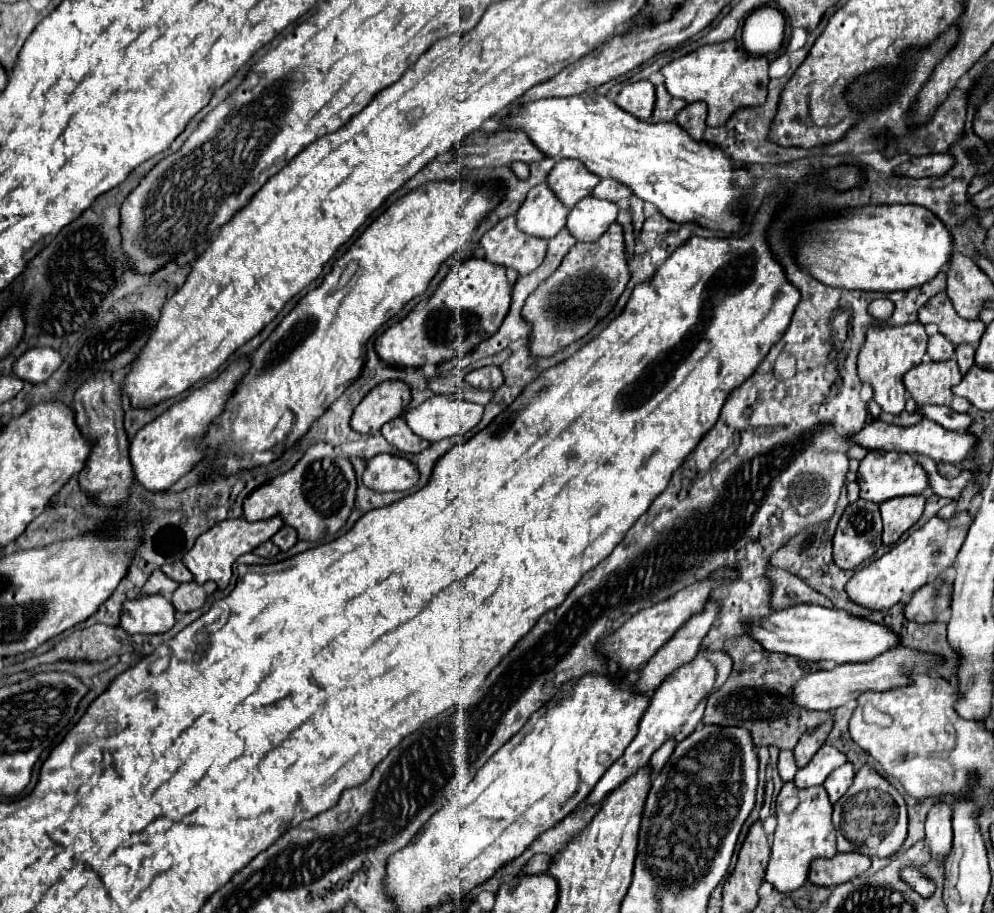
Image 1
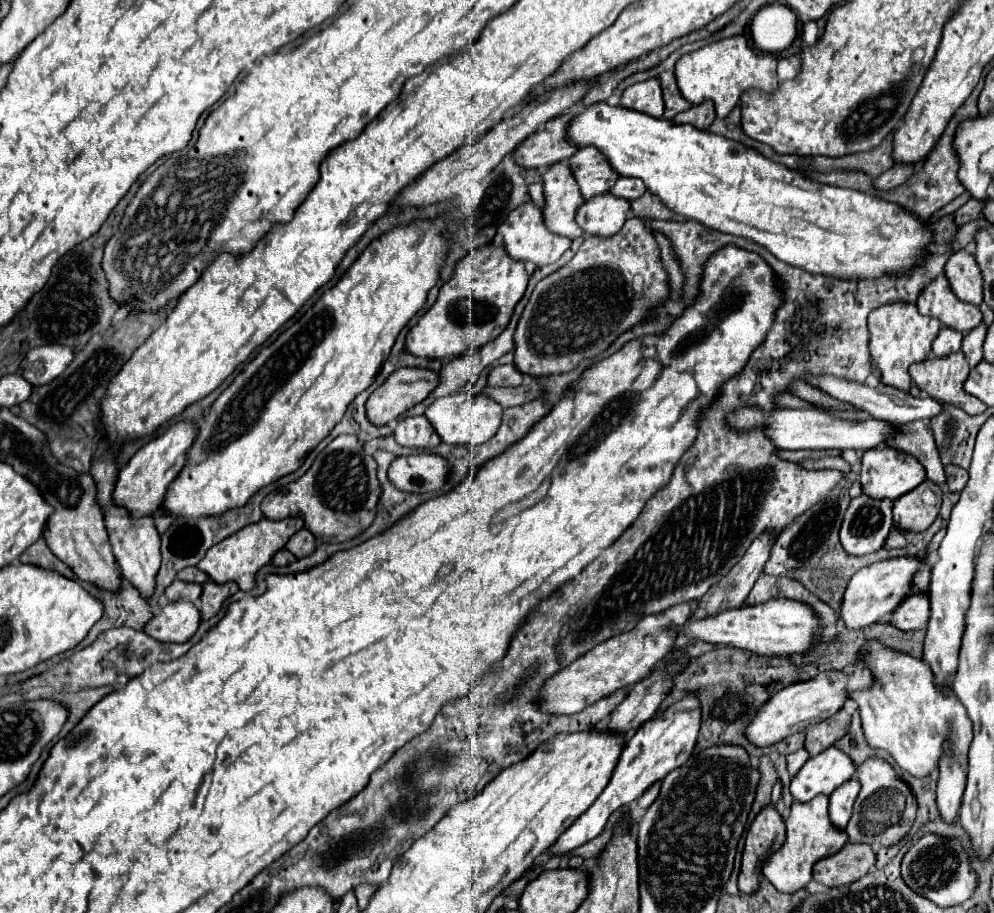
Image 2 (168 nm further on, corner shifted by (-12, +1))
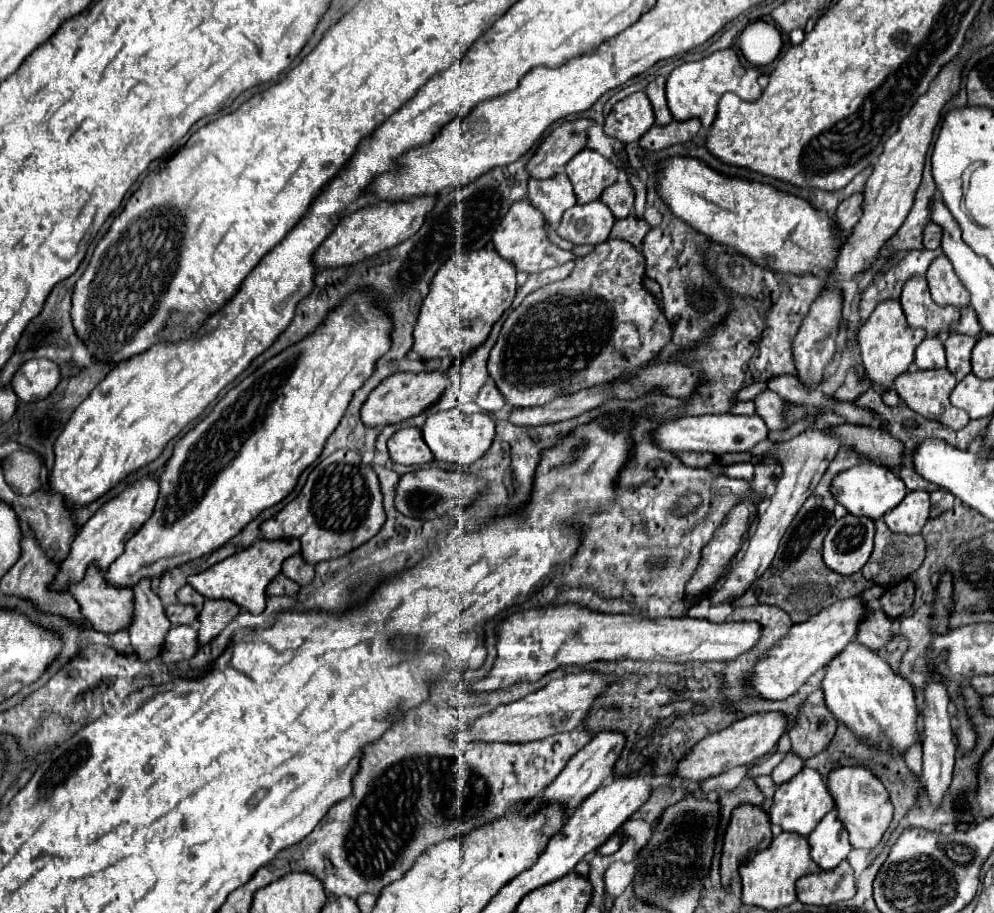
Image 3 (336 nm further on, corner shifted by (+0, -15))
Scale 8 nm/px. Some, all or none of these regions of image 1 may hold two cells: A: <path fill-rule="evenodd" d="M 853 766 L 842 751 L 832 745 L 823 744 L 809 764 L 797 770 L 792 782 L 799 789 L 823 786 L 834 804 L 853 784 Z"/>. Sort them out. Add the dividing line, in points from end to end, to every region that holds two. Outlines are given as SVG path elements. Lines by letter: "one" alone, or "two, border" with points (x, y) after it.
A: two, border (847, 759), (824, 779), (823, 785)

